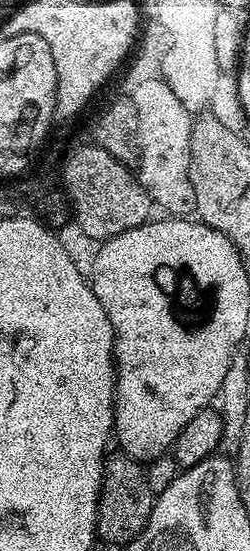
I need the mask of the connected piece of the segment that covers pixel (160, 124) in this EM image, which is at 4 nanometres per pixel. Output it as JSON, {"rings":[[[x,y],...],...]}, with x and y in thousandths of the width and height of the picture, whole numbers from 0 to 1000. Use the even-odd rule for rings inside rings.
{"rings":[[[608,140],[516,165],[532,191],[548,191],[556,229],[556,294],[548,316],[592,347],[608,370],[684,394],[748,394],[776,385],[772,328],[756,328],[756,256],[772,229],[768,203],[724,191],[724,181],[656,143]]]}

